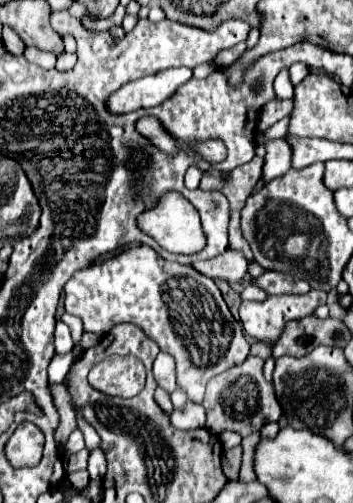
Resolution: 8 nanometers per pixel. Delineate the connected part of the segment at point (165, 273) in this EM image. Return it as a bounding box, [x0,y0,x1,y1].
[65,245,249,403]

